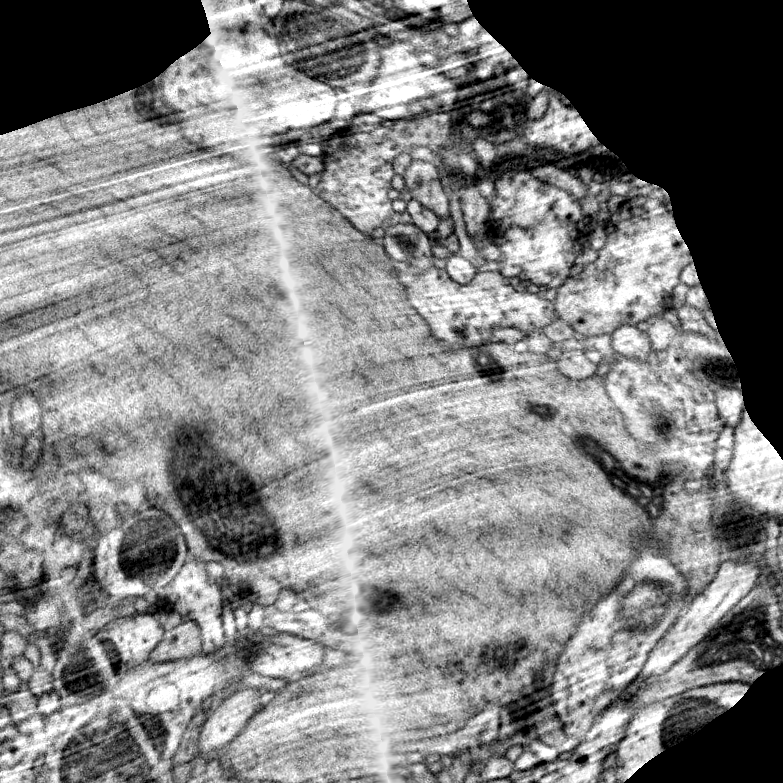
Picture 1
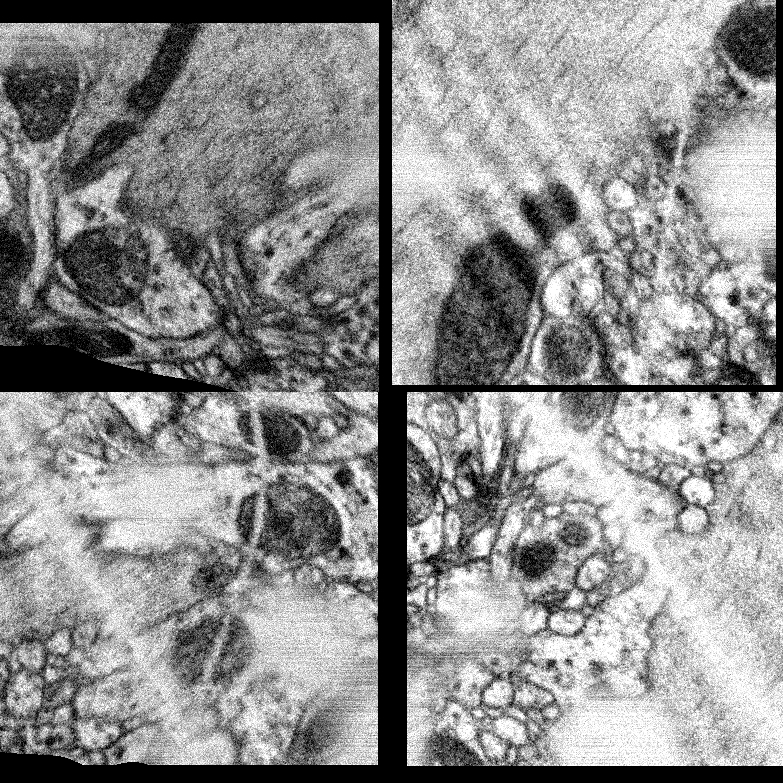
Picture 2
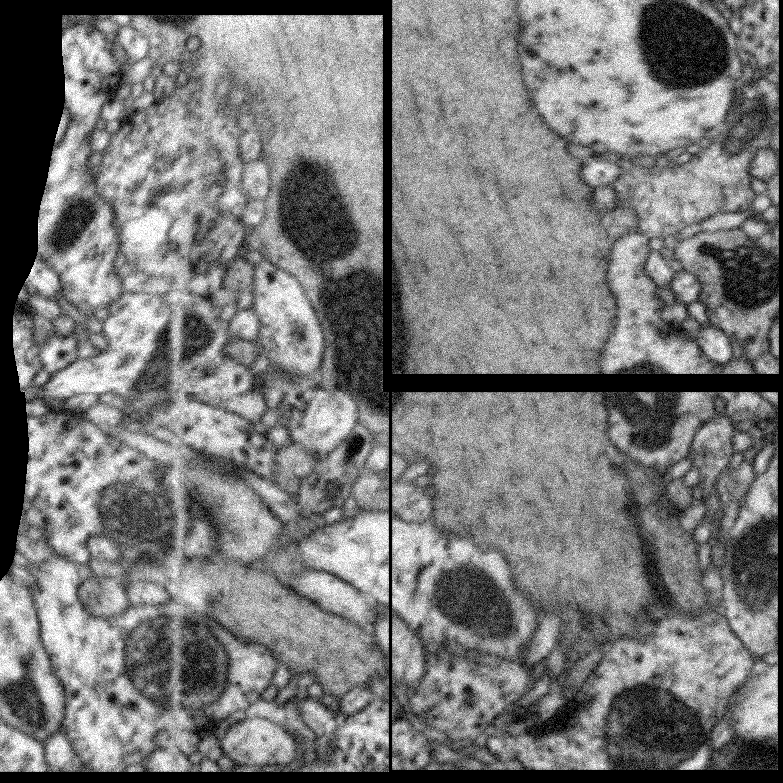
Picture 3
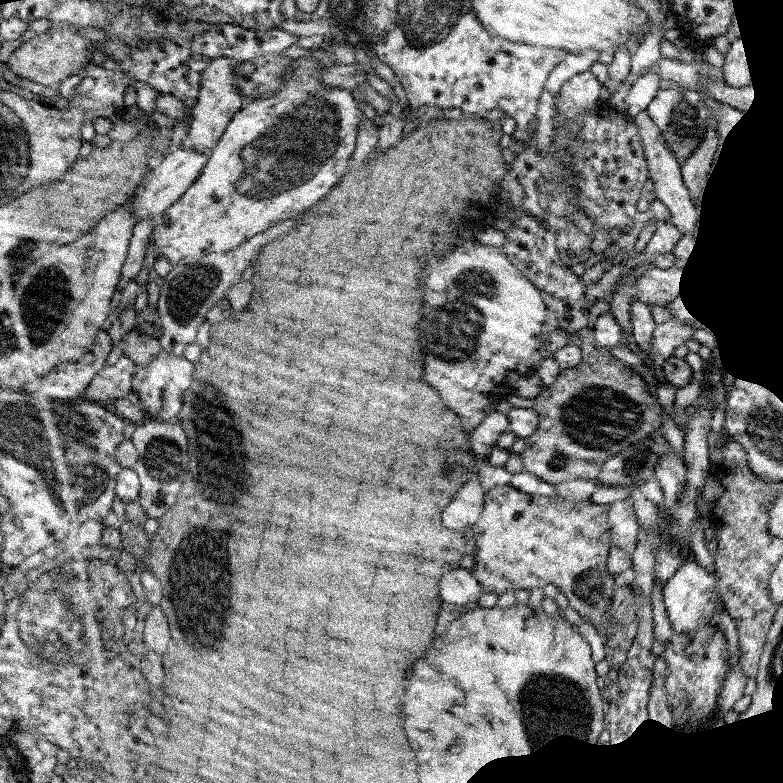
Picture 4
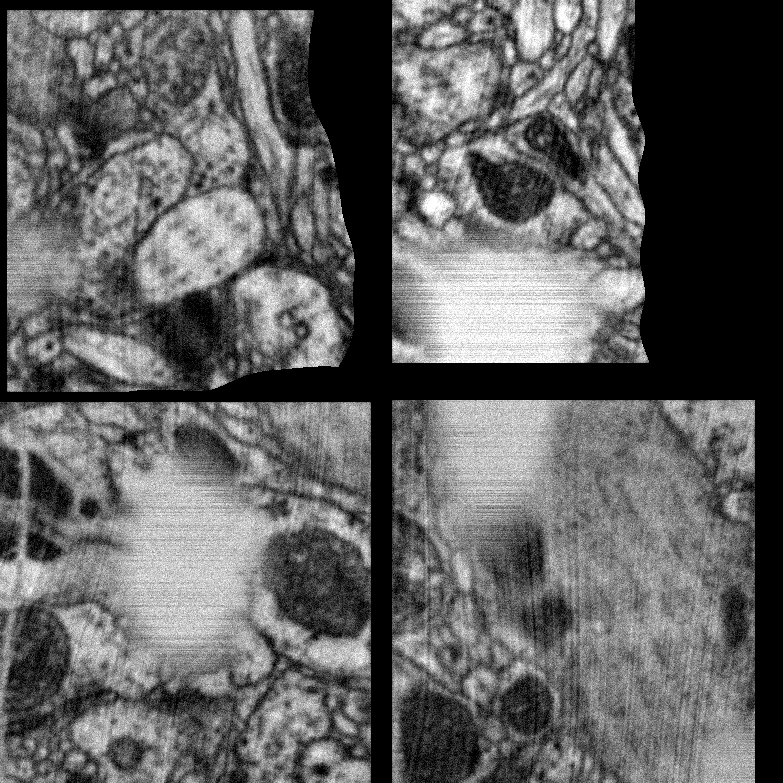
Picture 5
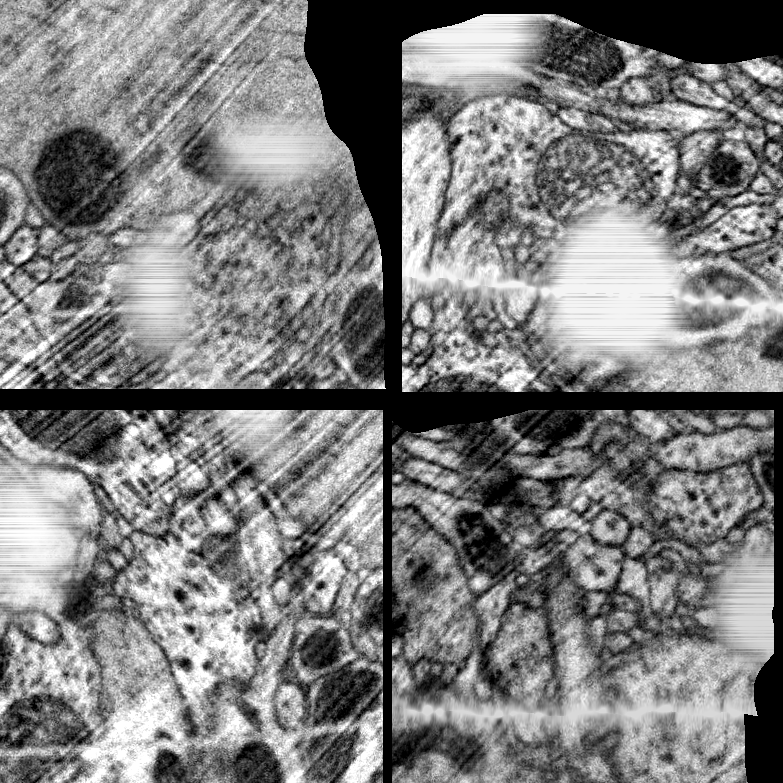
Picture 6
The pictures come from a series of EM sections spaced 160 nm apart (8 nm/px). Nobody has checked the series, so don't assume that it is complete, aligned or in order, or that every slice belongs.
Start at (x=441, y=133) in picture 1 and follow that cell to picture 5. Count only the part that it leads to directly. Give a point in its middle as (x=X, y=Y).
(x=438, y=89)

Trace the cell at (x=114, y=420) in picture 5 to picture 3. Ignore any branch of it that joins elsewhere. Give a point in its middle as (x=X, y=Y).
(x=233, y=397)

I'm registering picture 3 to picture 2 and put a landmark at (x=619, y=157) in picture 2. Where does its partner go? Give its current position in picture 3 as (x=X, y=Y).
(x=256, y=148)

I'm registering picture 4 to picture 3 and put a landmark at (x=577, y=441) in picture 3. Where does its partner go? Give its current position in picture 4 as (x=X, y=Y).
(x=400, y=290)

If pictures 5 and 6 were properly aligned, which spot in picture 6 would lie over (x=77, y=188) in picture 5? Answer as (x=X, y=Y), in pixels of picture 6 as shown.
(x=451, y=299)

